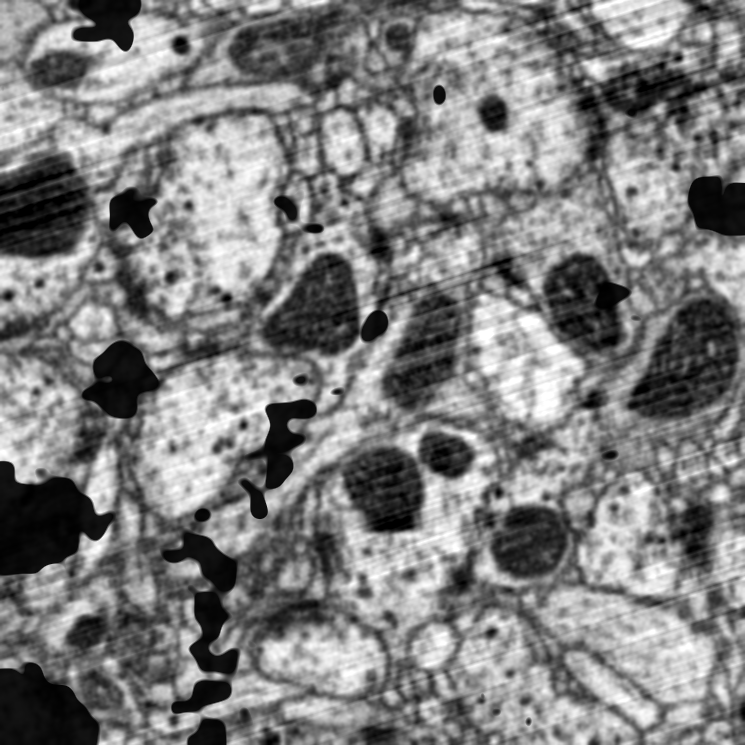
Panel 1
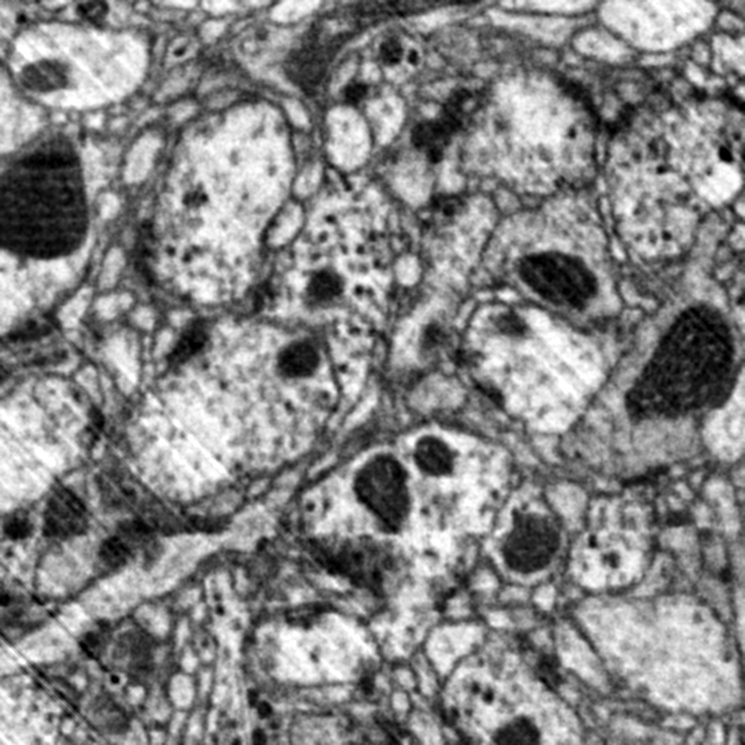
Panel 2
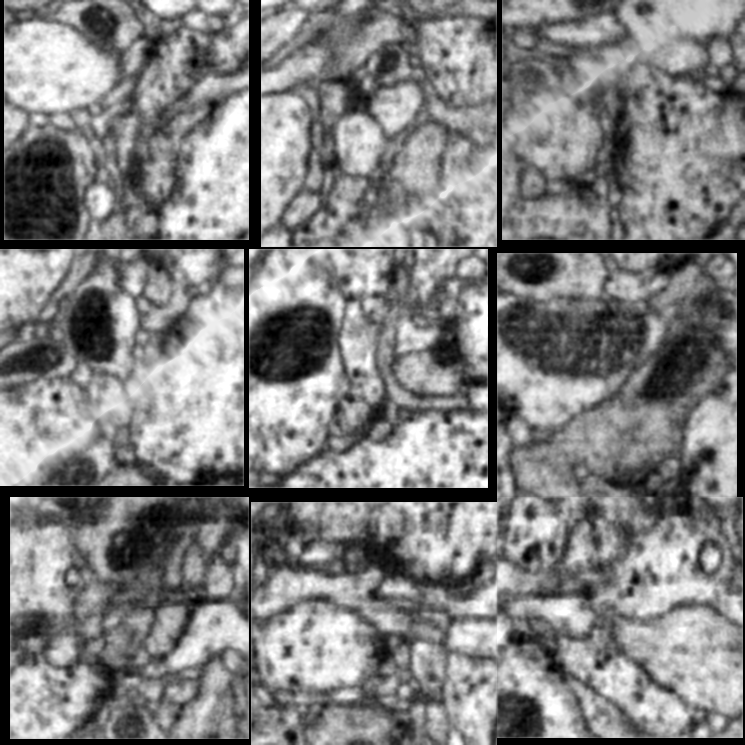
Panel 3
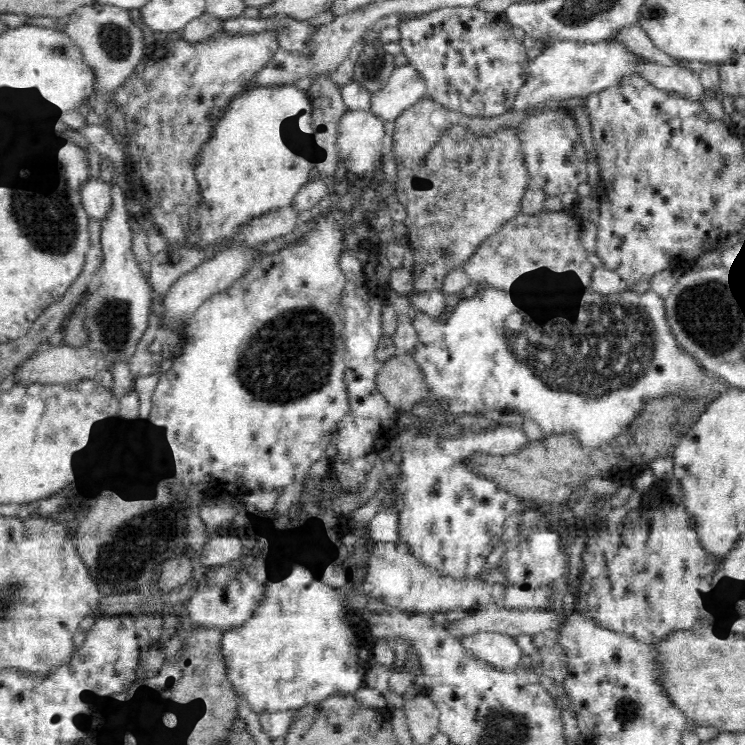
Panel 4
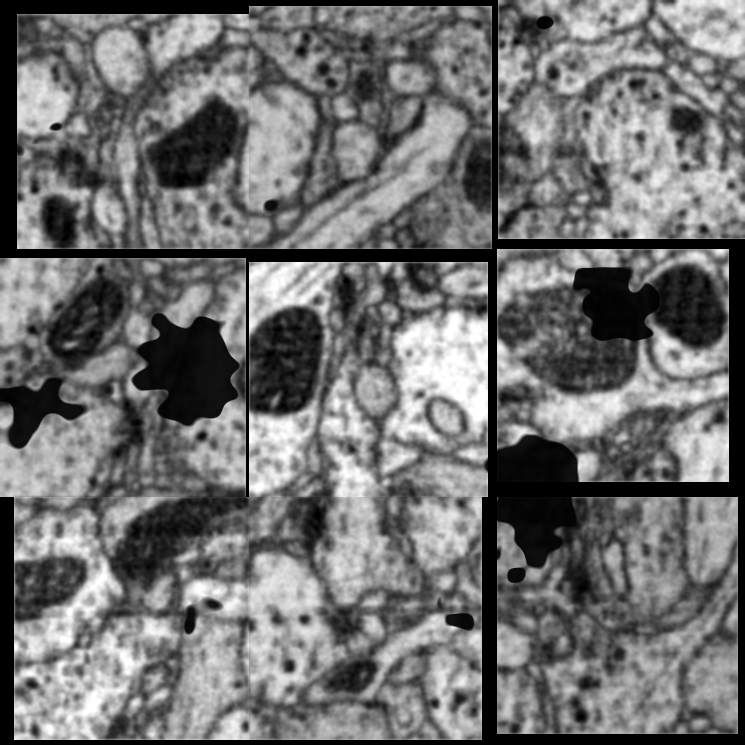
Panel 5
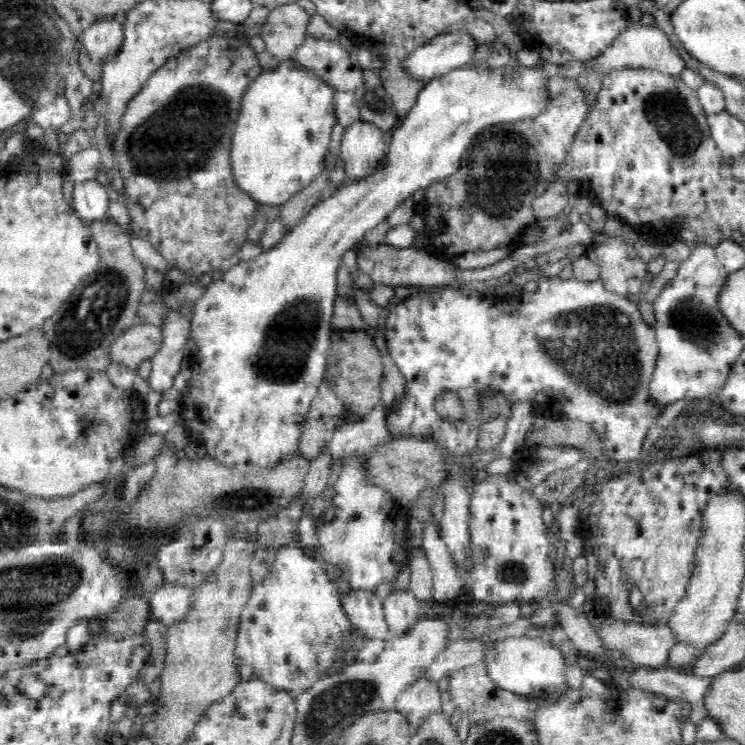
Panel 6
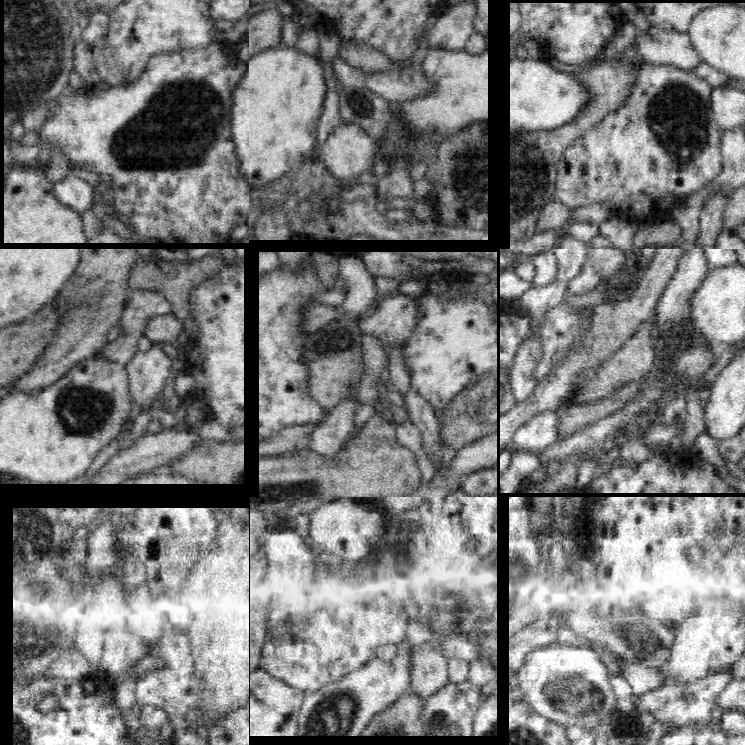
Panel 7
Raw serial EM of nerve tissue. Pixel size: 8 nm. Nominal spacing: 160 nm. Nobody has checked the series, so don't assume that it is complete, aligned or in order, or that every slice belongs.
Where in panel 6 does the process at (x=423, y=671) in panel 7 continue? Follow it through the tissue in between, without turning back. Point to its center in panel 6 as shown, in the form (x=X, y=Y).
(x=423, y=699)

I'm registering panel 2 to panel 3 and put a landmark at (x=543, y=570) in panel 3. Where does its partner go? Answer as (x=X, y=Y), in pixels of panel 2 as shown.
(x=538, y=583)

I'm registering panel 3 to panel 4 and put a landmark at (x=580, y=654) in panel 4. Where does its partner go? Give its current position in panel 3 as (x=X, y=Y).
(x=585, y=641)

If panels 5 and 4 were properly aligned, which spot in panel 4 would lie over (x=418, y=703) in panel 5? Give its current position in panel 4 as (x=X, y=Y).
(x=433, y=708)

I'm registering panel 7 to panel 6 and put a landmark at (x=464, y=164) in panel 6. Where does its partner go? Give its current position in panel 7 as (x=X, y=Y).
(x=446, y=155)

